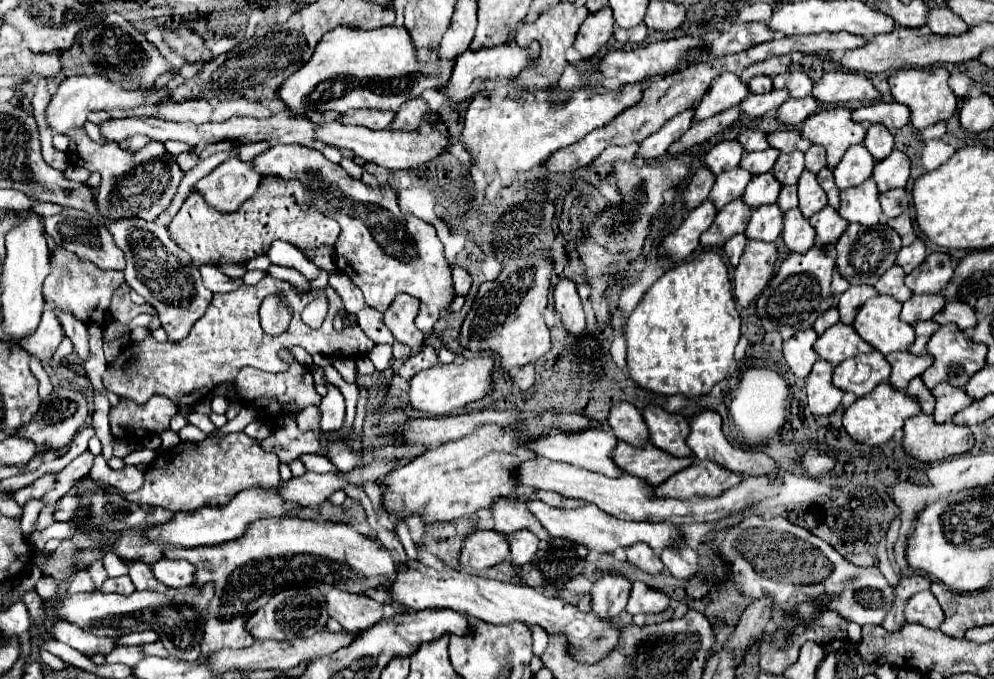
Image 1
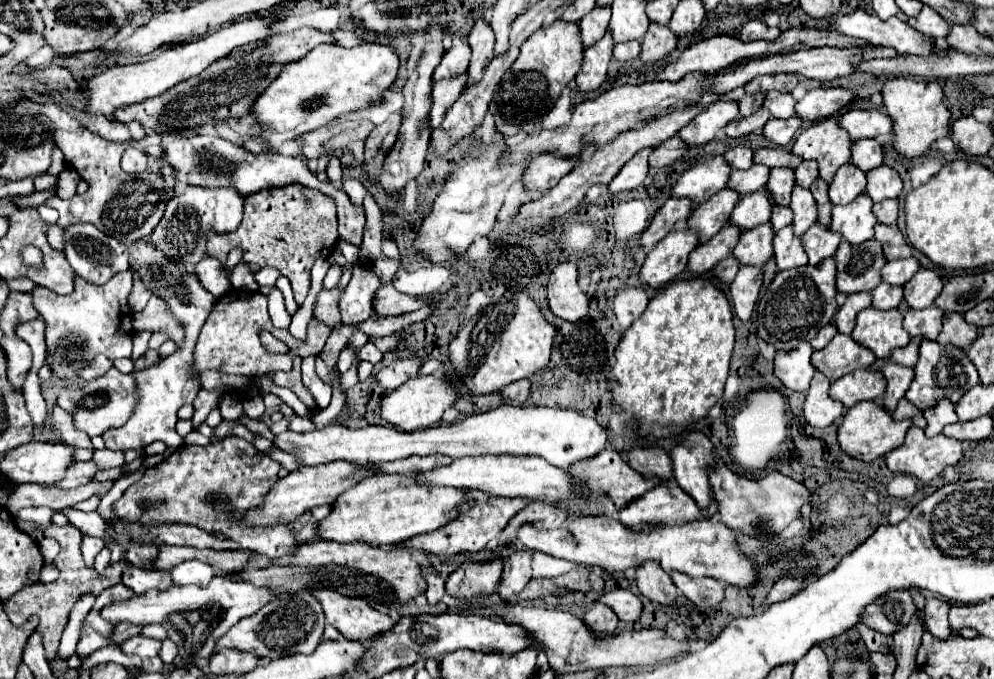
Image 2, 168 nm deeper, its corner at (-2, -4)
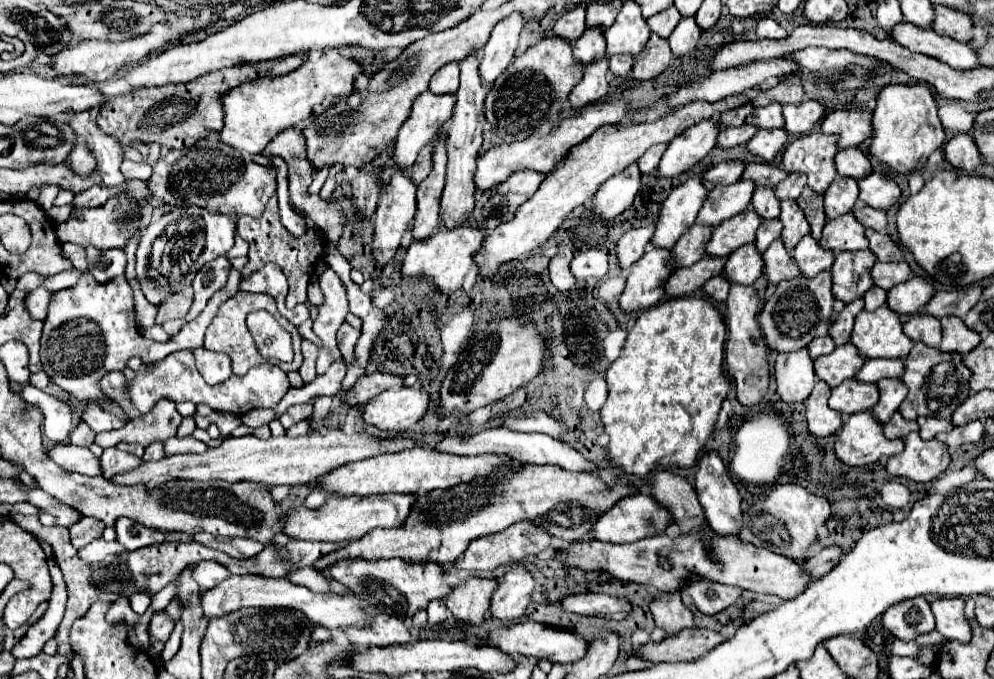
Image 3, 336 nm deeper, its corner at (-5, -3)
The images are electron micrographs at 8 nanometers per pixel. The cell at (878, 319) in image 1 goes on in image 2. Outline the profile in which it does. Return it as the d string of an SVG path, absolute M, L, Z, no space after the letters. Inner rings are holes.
M868 307L858 313L852 339L870 349L876 357L886 359L892 349L906 347L910 335L902 327L902 313L898 309L880 311Z

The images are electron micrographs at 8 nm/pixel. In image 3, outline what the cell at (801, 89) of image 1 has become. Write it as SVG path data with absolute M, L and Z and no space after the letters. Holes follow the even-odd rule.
M771 102L771 106L759 106L751 114L751 124L759 128L783 128L783 104Z

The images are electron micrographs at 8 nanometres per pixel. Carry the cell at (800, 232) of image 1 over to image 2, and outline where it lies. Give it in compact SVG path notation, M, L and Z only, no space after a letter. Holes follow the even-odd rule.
M792 225L780 229L774 235L772 245L774 245L774 259L776 259L778 271L808 265L808 257L804 255L804 249L800 247L800 239L792 235Z

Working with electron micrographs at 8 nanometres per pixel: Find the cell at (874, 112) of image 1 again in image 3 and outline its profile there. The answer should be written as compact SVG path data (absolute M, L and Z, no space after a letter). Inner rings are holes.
M835 110L821 124L823 134L837 134L839 148L863 146L871 140L871 116L865 110Z

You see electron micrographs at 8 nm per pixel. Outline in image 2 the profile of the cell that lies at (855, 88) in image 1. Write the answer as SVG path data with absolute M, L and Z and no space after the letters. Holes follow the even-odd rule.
M830 87L830 89L812 89L804 95L802 101L796 103L796 115L802 121L820 121L836 115L846 105L852 103L852 93L848 89Z

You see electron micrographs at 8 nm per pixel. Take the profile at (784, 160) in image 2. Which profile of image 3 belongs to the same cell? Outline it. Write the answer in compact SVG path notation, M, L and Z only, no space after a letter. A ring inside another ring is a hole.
M751 162L743 172L743 178L753 180L755 184L769 184L769 186L777 186L787 176L789 176L787 170L771 162Z

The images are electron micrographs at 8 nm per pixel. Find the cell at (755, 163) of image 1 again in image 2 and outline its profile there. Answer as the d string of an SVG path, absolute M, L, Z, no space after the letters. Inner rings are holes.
M752 165L748 171L732 171L726 187L736 191L742 197L750 195L752 191L758 191L764 187L764 183L768 179L768 171L770 169L764 165Z

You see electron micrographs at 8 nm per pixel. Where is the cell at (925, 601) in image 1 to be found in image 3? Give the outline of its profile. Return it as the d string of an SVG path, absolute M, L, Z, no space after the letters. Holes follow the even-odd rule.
M939 598L931 602L937 632L947 640L957 642L971 640L971 626L963 616L963 606L965 606L963 598Z

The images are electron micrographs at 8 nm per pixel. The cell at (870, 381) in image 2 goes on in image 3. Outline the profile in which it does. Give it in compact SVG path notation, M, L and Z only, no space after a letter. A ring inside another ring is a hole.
M849 378L841 382L837 388L833 388L829 406L839 412L855 414L855 412L871 410L877 404L877 400L879 400L877 384L867 384L867 382L859 382L857 378Z

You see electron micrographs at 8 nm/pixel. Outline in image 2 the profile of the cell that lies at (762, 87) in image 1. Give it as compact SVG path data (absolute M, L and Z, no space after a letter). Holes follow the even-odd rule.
M744 95L740 101L738 101L738 107L740 107L740 117L748 117L752 115L764 101L764 95Z

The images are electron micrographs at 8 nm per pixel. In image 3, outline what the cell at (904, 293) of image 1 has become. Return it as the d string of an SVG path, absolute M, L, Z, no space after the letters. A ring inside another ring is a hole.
M873 286L867 294L865 294L865 308L867 310L877 310L879 306L887 304L887 290Z

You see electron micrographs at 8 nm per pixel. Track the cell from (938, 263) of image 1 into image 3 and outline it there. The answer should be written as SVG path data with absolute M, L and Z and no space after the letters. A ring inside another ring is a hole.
M913 276L889 292L887 306L897 314L915 314L925 308L925 304L933 298L933 292L933 286L925 278Z

